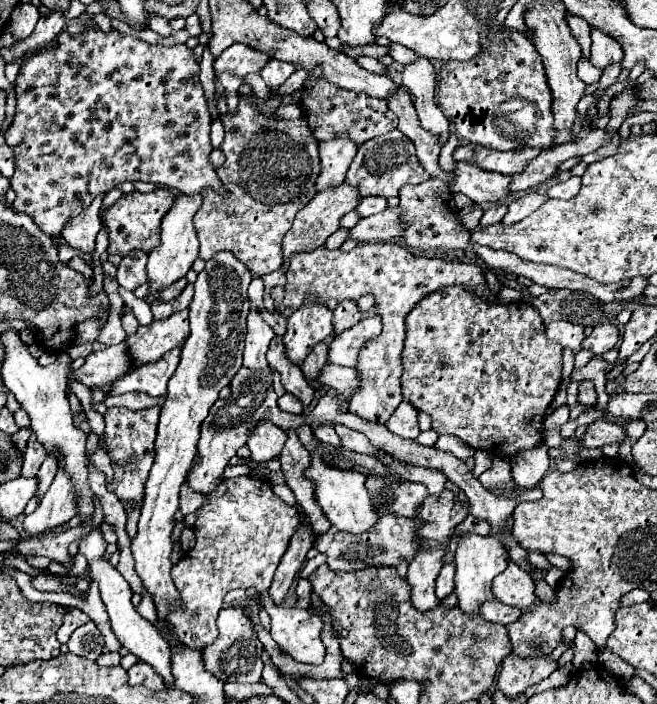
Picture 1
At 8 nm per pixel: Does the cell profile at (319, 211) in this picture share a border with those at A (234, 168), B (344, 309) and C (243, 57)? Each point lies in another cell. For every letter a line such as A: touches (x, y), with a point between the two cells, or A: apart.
A: touches (291, 226)
B: apart
C: apart

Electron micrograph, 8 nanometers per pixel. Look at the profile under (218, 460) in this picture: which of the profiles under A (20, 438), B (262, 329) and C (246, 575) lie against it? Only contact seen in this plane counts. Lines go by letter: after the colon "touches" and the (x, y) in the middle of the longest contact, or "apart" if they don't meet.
A: apart
B: touches (255, 370)
C: touches (215, 487)

